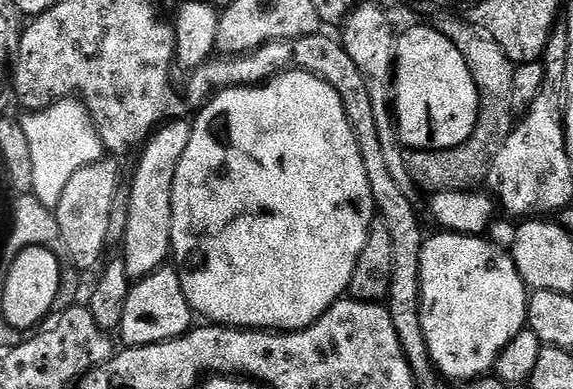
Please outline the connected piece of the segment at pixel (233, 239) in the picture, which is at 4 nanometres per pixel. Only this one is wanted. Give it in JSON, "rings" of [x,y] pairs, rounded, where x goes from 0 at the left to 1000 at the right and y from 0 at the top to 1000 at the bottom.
{"rings":[[[503,180],[443,226],[394,226],[389,237],[377,237],[346,280],[342,298],[347,301],[339,301],[330,375],[323,375],[323,396],[316,396],[309,416],[309,447],[302,458],[298,584],[302,686],[316,715],[316,746],[335,805],[347,810],[349,802],[356,825],[400,843],[515,853],[520,843],[539,841],[553,828],[553,817],[560,817],[560,807],[567,807],[567,797],[574,797],[574,787],[600,769],[613,738],[623,663],[630,663],[637,612],[644,612],[647,568],[658,555],[651,499],[644,488],[644,458],[637,458],[637,416],[630,416],[630,386],[623,386],[623,355],[616,344],[616,324],[609,324],[609,303],[588,231],[546,190]]]}

